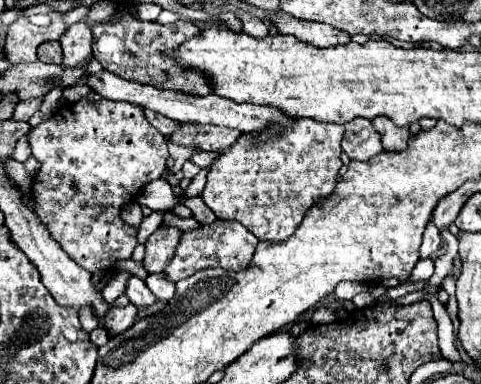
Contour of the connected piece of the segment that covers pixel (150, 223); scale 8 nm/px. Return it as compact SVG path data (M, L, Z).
M153 212L151 216L143 218L143 224L139 226L139 232L137 232L139 244L143 244L149 238L149 234L153 234L161 226L161 218L163 218L163 212Z

